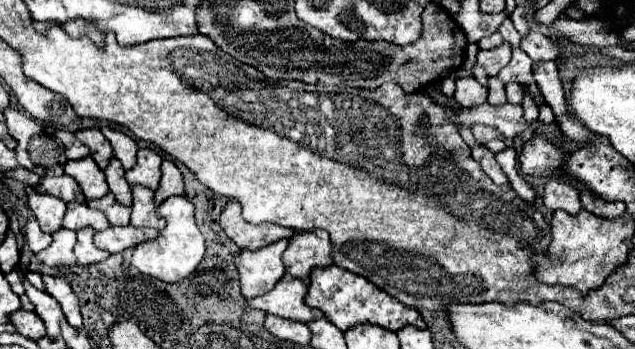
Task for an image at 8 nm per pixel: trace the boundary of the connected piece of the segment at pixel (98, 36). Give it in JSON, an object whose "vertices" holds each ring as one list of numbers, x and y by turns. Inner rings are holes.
{"vertices":[[76,19,76,21,70,21,70,23,64,23,64,31,70,35,70,37,80,37,80,35,90,35,94,39,94,43,102,43,102,33,90,25,90,23,84,23,82,19]]}

